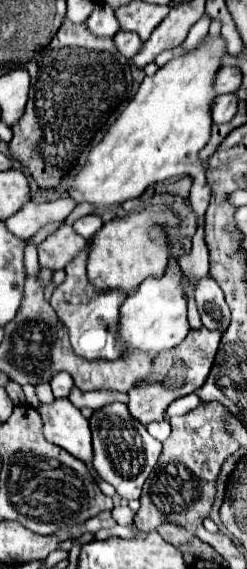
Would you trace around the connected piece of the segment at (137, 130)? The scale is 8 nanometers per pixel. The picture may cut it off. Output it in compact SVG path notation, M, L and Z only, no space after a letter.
M205 37L195 51L169 61L153 77L145 77L137 95L123 109L119 119L115 119L107 135L91 147L81 171L67 177L63 187L67 197L77 203L87 201L97 209L105 209L139 197L149 185L159 183L165 177L191 175L193 184L189 200L197 226L203 225L211 201L211 187L205 177L207 163L203 163L197 153L209 141L213 125L209 111L215 99L211 83L223 53L223 37Z

